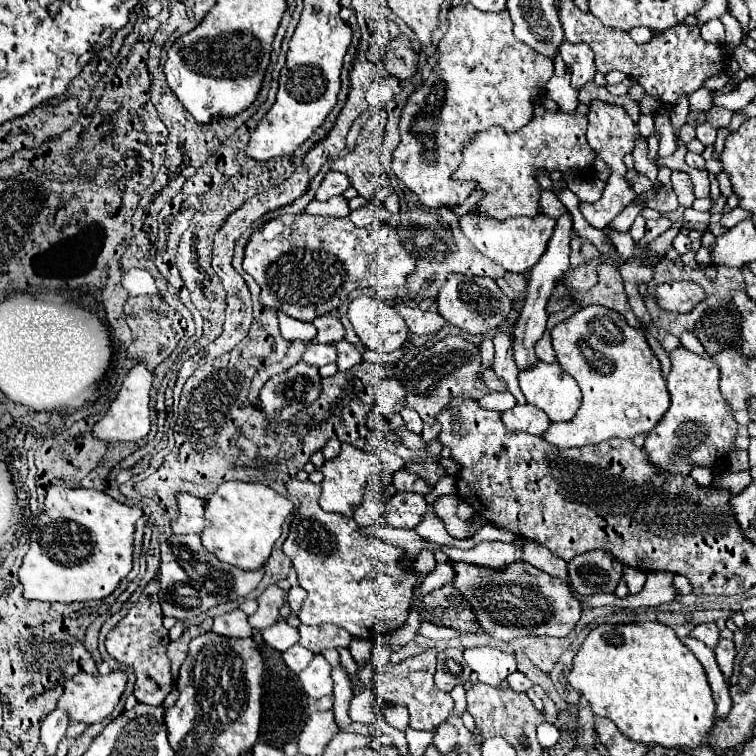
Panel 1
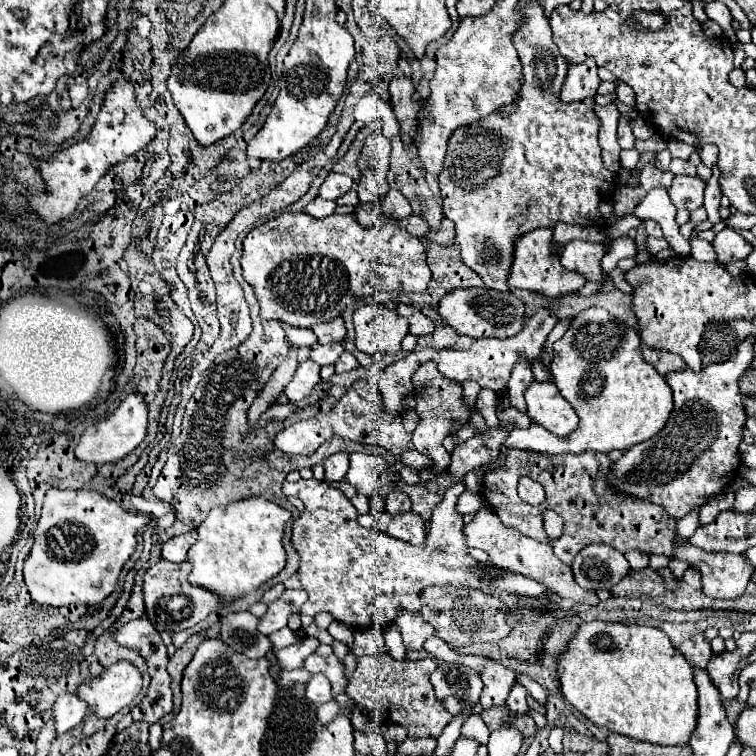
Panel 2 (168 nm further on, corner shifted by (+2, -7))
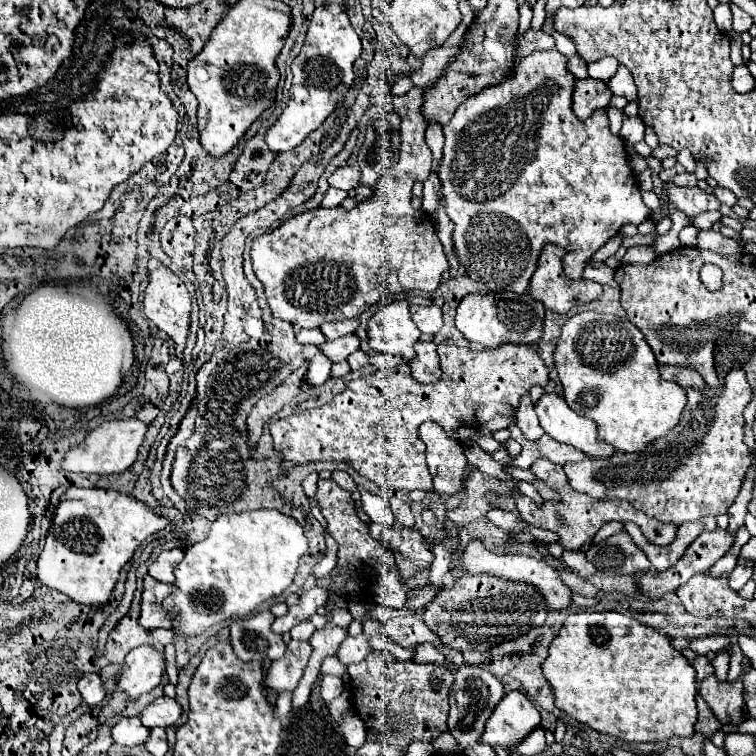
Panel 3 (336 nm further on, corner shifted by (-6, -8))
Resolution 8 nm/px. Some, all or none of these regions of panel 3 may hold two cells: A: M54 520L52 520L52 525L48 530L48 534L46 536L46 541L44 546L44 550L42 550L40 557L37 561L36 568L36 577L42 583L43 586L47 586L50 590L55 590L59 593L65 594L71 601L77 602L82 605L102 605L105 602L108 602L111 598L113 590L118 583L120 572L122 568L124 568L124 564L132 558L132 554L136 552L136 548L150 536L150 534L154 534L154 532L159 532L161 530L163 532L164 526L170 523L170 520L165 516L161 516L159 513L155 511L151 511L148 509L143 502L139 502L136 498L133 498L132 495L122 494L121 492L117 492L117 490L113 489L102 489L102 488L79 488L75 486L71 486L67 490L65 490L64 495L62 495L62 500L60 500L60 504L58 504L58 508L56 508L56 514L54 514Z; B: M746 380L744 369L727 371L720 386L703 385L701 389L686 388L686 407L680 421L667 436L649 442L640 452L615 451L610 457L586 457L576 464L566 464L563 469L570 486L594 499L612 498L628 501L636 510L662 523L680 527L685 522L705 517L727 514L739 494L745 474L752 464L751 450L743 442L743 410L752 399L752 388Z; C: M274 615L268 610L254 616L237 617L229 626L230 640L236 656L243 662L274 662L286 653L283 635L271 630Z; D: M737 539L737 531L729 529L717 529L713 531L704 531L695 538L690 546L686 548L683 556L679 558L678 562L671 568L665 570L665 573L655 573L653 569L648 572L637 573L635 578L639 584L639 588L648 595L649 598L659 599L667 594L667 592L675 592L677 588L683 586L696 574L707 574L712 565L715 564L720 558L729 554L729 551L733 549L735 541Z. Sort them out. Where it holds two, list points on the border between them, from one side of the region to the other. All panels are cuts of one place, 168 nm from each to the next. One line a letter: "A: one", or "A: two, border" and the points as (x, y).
A: one
B: one
C: one
D: one

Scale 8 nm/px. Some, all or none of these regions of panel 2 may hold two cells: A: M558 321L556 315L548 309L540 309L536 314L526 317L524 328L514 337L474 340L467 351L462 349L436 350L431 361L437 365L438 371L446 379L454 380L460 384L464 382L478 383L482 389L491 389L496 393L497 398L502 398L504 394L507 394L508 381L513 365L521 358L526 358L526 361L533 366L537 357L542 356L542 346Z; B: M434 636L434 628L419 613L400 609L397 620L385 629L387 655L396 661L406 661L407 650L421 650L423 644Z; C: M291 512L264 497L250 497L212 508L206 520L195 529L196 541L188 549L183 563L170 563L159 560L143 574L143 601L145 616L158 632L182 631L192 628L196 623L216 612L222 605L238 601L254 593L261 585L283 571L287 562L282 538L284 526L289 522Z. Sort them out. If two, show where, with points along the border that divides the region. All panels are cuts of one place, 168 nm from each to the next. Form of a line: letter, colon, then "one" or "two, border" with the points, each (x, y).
A: one
B: two, border (394, 622), (399, 629), (402, 643), (406, 650)
C: two, border (185, 561), (190, 565), (187, 579), (194, 585), (210, 590), (222, 604)

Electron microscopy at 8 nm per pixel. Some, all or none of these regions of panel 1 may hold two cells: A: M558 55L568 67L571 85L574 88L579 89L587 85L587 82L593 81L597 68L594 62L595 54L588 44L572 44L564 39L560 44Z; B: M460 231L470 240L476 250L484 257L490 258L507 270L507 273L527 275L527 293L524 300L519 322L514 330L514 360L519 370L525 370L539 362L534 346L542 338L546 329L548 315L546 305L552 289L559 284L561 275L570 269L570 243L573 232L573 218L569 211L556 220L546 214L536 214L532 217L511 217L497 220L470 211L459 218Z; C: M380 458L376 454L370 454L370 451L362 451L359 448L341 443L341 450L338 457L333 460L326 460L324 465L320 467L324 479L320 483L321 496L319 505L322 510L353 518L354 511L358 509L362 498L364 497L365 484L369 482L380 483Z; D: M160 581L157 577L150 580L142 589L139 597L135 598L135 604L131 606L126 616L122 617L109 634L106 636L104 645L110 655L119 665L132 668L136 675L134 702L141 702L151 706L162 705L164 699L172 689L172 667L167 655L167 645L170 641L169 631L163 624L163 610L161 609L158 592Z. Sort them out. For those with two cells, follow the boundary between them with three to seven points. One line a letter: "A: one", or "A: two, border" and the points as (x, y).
A: one
B: two, border (555, 220), (551, 236), (543, 254), (527, 274)
C: one
D: one

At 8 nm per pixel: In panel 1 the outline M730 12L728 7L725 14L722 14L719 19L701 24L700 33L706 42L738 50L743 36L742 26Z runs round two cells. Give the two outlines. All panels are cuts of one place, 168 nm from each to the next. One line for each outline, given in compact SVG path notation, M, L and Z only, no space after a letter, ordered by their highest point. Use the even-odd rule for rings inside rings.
M728 7L725 14L722 14L719 19L725 30L726 48L738 50L743 36L742 26L740 26L740 22L738 22L738 20L730 12L731 10Z
M714 19L701 24L700 33L706 42L717 44L723 48L725 45L725 30L720 19Z

